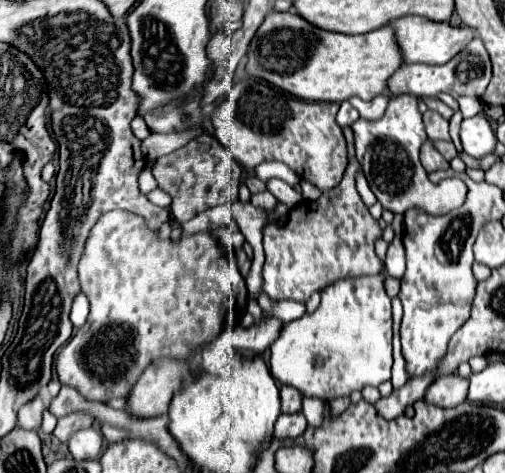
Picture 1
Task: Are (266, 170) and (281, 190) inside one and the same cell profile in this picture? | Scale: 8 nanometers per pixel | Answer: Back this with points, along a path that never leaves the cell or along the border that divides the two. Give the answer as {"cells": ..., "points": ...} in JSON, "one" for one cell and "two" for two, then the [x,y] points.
{"cells":"two","points":[[265,181],[268,181],[270,178],[279,178],[280,180],[286,182],[286,184],[289,184],[290,186],[294,187]]}

